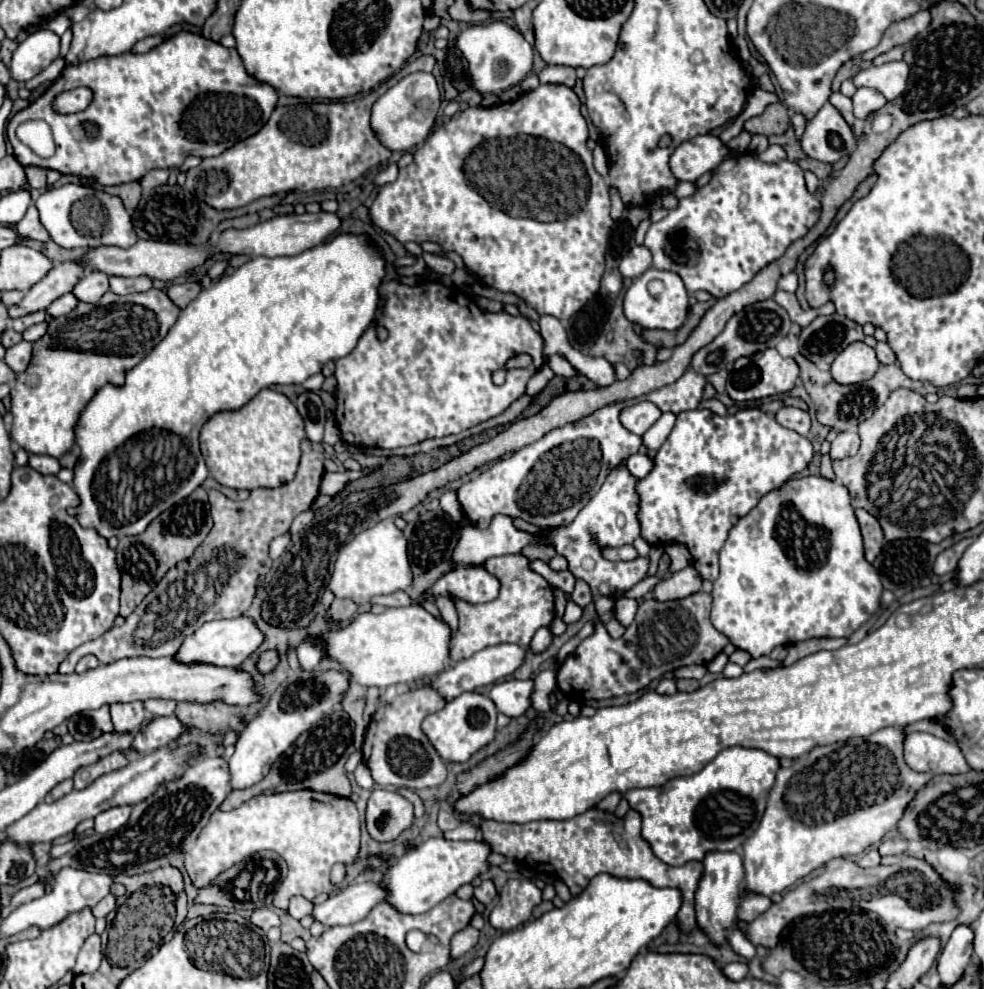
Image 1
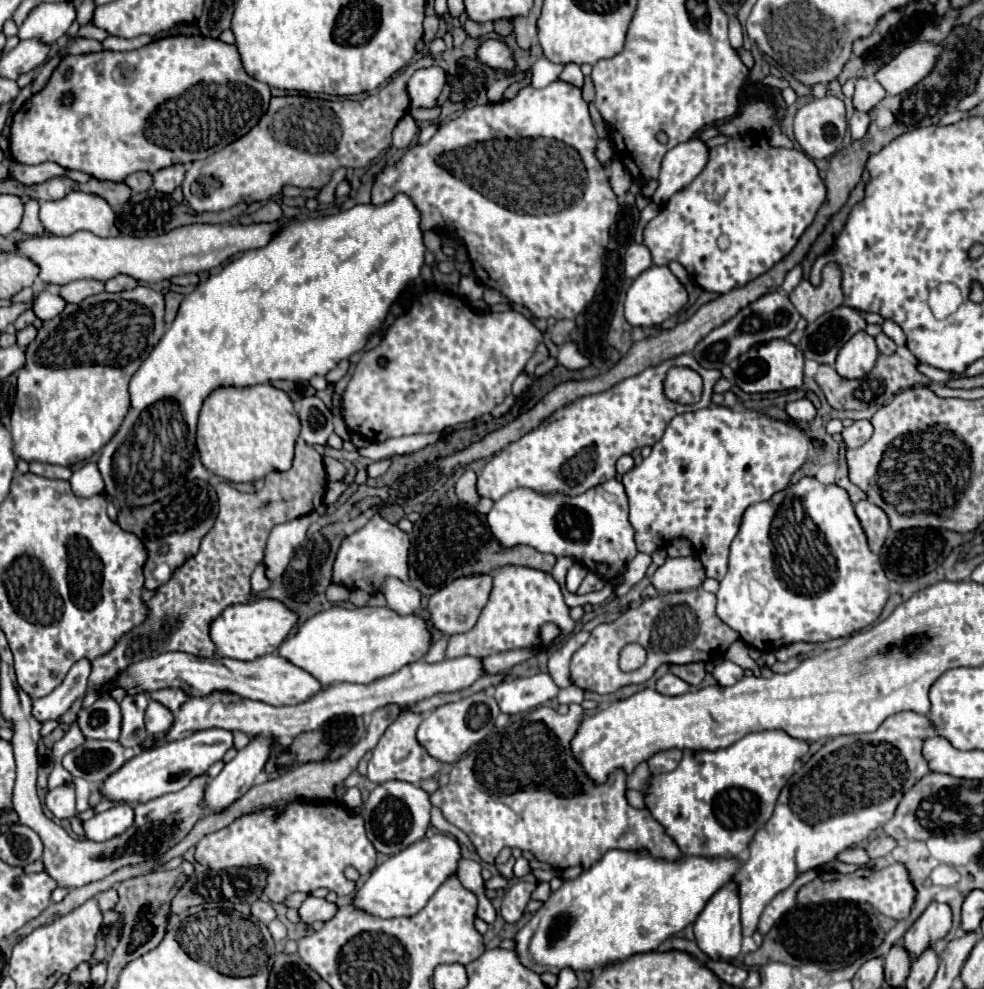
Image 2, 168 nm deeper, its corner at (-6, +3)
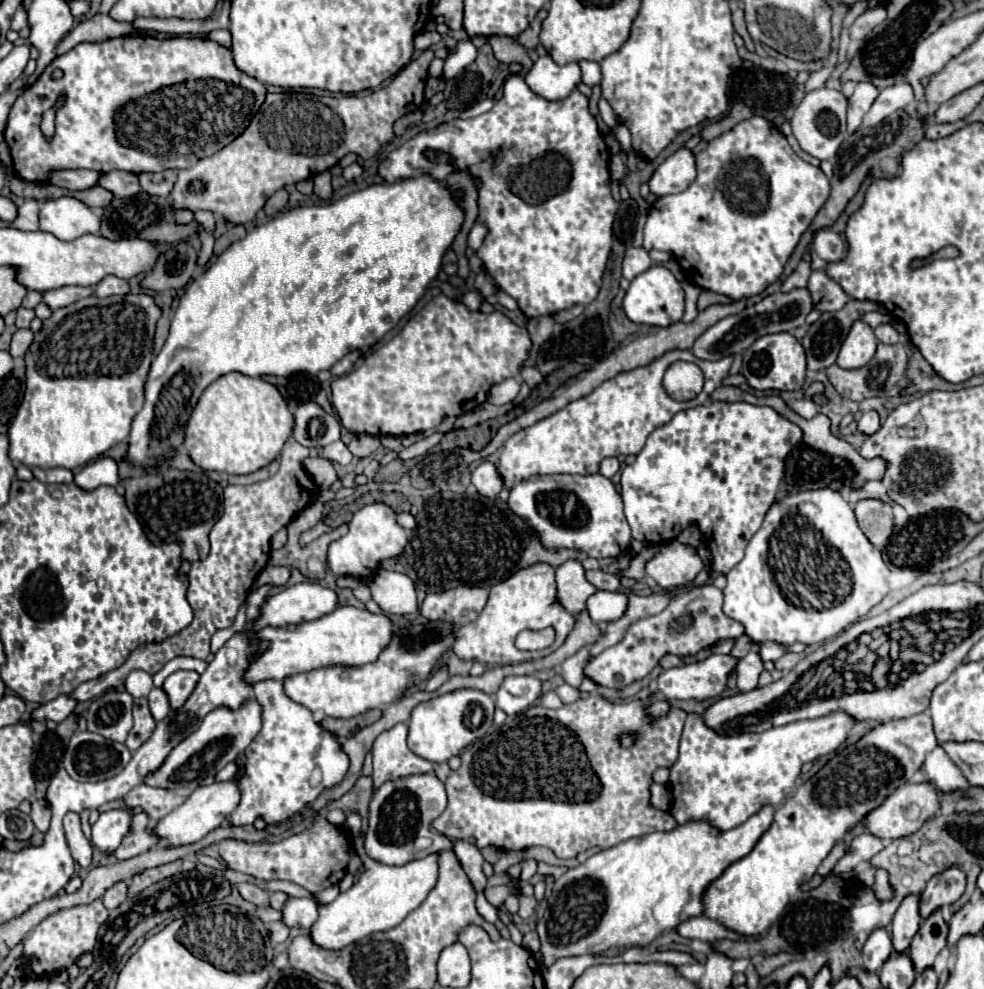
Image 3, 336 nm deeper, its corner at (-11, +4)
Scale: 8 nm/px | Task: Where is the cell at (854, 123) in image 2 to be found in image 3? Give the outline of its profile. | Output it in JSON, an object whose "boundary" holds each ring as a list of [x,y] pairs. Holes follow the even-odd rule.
{"boundary":[[[901,83],[901,85],[889,87],[889,89],[881,89],[879,97],[875,99],[871,109],[863,117],[863,125],[865,127],[875,127],[885,117],[889,117],[893,111],[905,109],[913,99],[915,99],[913,97],[913,87],[909,83]]]}

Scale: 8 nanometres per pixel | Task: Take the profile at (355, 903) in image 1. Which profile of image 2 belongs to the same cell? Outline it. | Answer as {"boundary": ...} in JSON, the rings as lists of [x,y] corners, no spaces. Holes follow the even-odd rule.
{"boundary":[[[306,898],[304,904],[300,906],[300,918],[306,922],[306,924],[312,924],[316,920],[320,922],[328,922],[336,916],[336,910],[338,906],[334,902],[328,902],[326,898]]]}

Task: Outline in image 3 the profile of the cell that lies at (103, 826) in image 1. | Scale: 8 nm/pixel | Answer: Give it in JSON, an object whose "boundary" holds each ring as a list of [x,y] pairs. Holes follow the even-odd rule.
{"boundary":[[[107,811],[101,813],[97,823],[93,825],[93,845],[95,849],[103,853],[113,853],[119,845],[121,839],[127,835],[131,827],[131,815],[125,811]]]}

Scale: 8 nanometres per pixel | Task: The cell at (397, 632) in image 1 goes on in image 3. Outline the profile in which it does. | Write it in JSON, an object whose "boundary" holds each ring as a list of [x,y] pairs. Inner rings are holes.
{"boundary":[[[337,607],[333,613],[317,621],[299,623],[295,627],[263,627],[249,641],[251,659],[247,661],[247,671],[243,679],[247,685],[255,685],[265,679],[281,681],[289,675],[327,667],[327,665],[357,667],[357,665],[373,663],[377,655],[385,649],[385,645],[391,641],[391,635],[393,635],[393,625],[383,613],[373,615],[367,609],[357,609],[357,607]],[[261,641],[269,643],[269,647],[257,657],[253,657],[259,651]]]}

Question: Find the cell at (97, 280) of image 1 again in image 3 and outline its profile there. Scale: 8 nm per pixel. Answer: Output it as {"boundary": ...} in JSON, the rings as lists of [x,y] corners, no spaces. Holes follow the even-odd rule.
{"boundary":[[[61,287],[61,289],[53,289],[53,291],[45,291],[43,293],[43,303],[55,311],[59,307],[67,307],[71,303],[75,303],[81,297],[89,297],[93,293],[91,287]]]}

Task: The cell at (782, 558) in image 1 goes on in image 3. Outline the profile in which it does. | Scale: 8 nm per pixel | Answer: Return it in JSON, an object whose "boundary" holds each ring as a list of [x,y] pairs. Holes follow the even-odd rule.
{"boundary":[[[831,489],[803,491],[789,495],[783,501],[771,505],[761,529],[751,537],[745,557],[727,573],[727,587],[723,589],[723,611],[743,623],[745,635],[755,643],[775,641],[779,645],[793,643],[823,643],[839,635],[847,625],[867,615],[889,591],[889,569],[881,551],[869,543],[859,529],[853,507]]]}

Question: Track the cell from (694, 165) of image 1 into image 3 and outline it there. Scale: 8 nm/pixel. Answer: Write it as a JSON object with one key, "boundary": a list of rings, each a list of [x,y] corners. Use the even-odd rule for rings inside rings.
{"boundary":[[[681,147],[671,157],[667,157],[647,181],[649,191],[657,197],[685,191],[695,177],[695,157],[689,149]]]}

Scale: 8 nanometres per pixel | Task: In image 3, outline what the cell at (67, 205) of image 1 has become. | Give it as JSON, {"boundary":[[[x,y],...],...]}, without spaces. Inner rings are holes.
{"boundary":[[[59,197],[41,203],[39,229],[53,233],[61,241],[73,241],[85,233],[99,233],[99,217],[73,197]]]}

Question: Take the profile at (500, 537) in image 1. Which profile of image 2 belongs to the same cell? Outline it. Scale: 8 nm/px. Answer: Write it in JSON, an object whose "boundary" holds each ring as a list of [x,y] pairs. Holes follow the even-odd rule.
{"boundary":[[[618,478],[606,480],[576,498],[564,498],[562,494],[546,498],[534,490],[516,488],[494,502],[486,518],[492,538],[500,542],[500,546],[514,548],[518,544],[528,544],[556,558],[568,556],[582,566],[590,566],[606,582],[620,578],[626,564],[638,552],[634,542],[636,532],[628,522],[628,494]]]}

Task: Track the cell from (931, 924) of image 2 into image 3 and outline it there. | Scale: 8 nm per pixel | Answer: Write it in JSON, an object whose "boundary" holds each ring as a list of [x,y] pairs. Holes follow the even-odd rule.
{"boundary":[[[959,865],[933,875],[921,893],[921,917],[929,917],[935,909],[957,901],[965,891],[965,879],[967,875]]]}

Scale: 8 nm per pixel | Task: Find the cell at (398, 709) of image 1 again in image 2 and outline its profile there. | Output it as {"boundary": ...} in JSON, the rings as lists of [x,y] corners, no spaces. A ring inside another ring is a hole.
{"boundary":[[[402,708],[400,716],[386,728],[386,732],[382,734],[382,738],[378,740],[376,748],[372,750],[372,760],[368,764],[368,780],[372,782],[388,782],[388,780],[404,780],[404,782],[410,782],[410,784],[418,784],[418,780],[424,780],[424,778],[434,778],[442,764],[432,758],[424,746],[418,744],[416,740],[416,730],[422,722],[422,714],[416,714],[408,708]]]}

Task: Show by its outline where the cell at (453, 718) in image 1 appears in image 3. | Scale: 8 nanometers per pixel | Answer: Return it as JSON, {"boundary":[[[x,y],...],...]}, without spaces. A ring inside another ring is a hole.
{"boundary":[[[461,689],[435,697],[433,701],[425,701],[417,705],[417,709],[413,709],[407,725],[407,745],[415,755],[431,763],[449,761],[453,755],[459,755],[461,749],[465,749],[469,743],[487,735],[489,727],[493,725],[493,711],[493,699],[477,689]]]}

